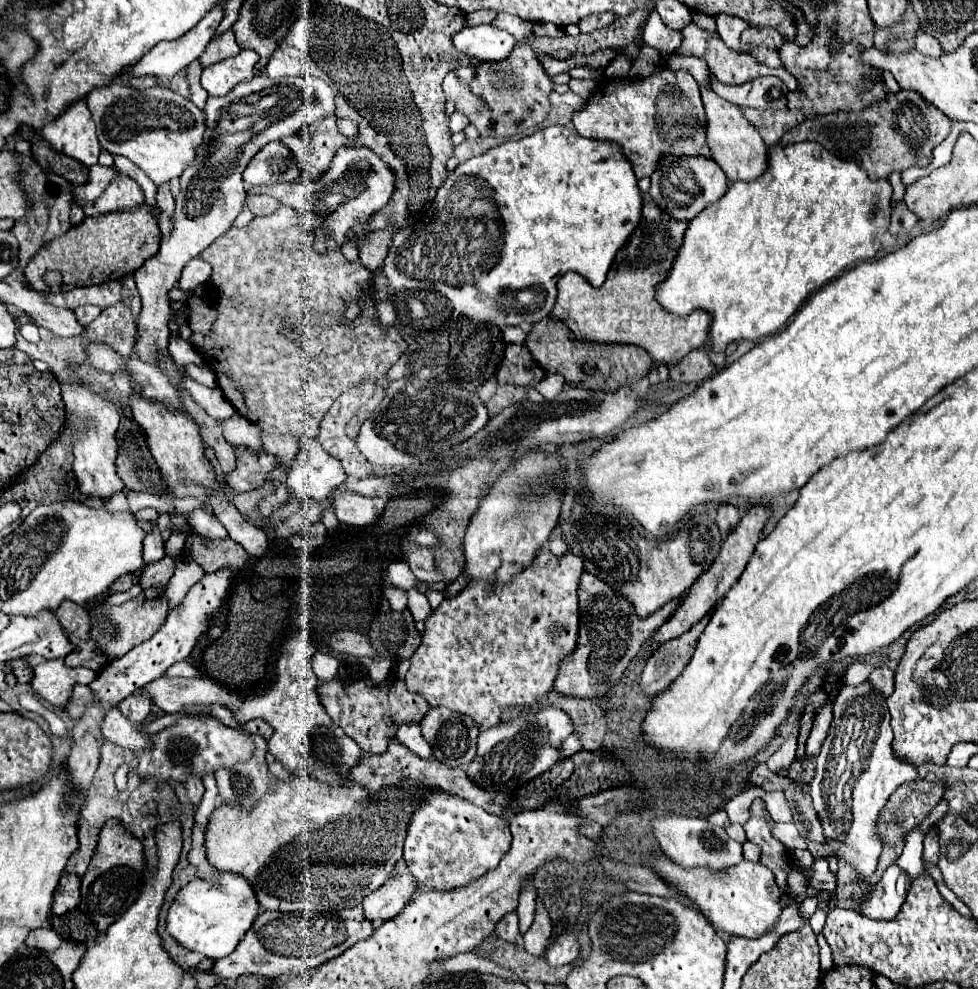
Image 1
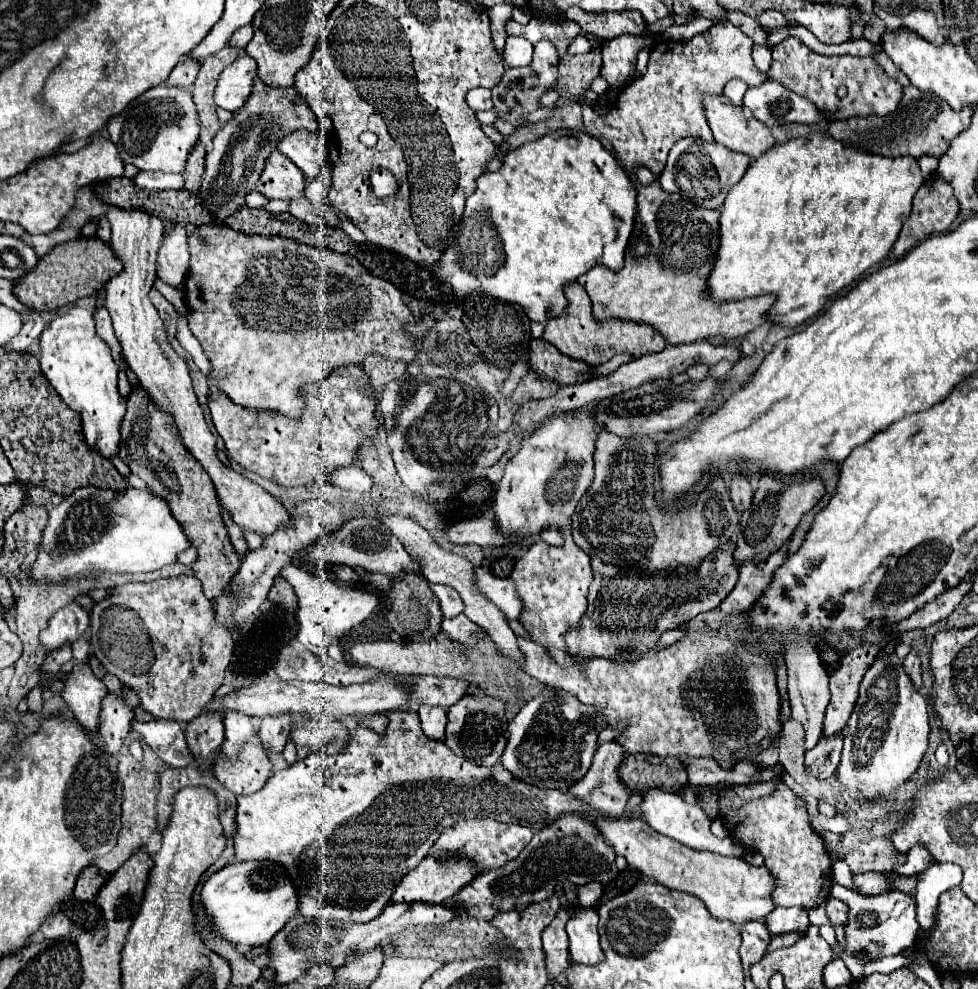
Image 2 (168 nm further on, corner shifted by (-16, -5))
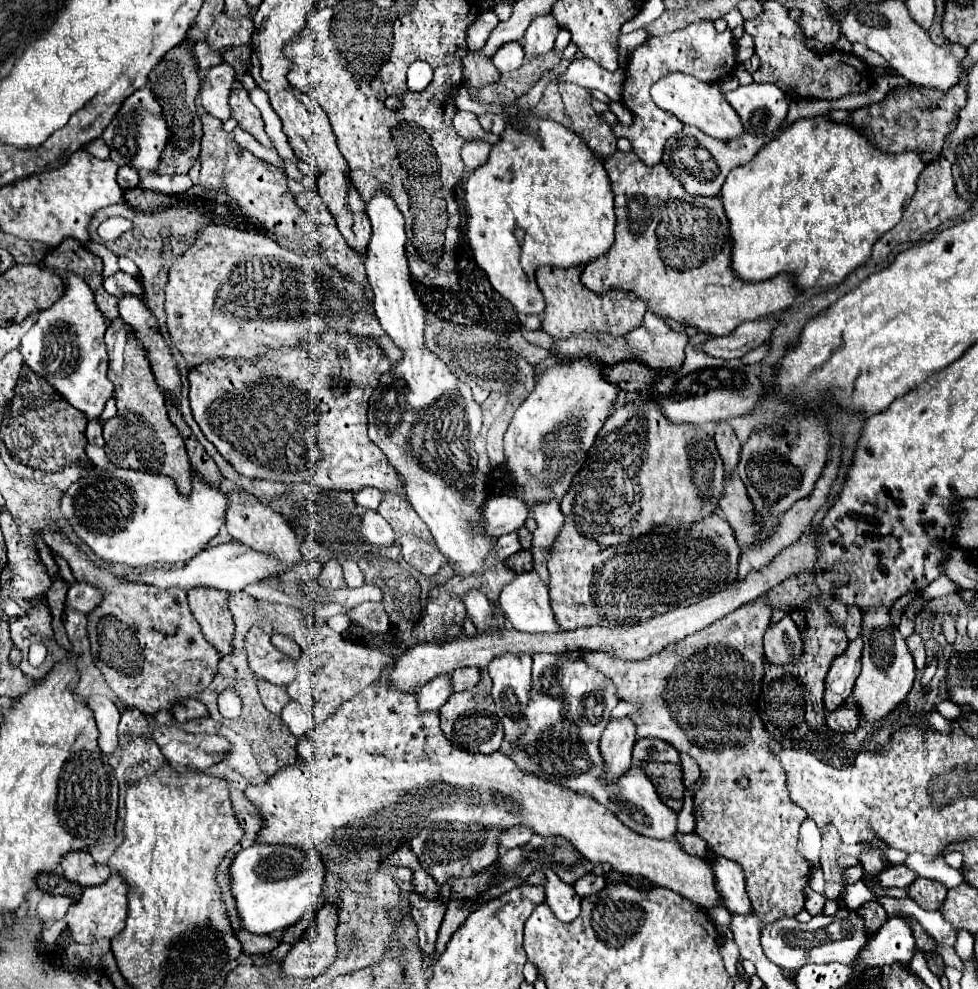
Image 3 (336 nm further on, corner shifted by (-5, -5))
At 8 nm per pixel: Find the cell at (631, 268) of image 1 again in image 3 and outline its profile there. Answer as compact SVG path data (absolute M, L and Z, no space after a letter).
M615 151L611 157L603 161L603 167L611 181L611 191L615 195L615 241L609 251L595 261L587 263L581 275L581 281L595 293L603 293L609 289L625 289L633 291L641 297L653 313L659 313L663 319L689 321L689 325L699 331L707 331L711 335L727 335L735 331L741 323L763 319L773 313L785 311L801 289L795 285L789 273L777 275L767 281L749 283L735 275L731 269L731 249L733 241L729 235L729 219L723 209L721 197L703 197L689 195L681 189L681 181L673 177L673 173L663 165L645 165L633 151Z

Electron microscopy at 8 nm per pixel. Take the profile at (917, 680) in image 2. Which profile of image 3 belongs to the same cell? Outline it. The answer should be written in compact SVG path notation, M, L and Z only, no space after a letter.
M911 633L907 637L907 645L909 645L909 651L913 653L913 659L915 659L915 667L917 669L923 669L927 659L925 659L925 643L923 639L917 635L917 633Z

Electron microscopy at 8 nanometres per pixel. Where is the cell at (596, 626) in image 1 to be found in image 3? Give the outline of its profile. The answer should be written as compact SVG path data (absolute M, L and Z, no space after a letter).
M711 513L701 521L693 523L691 529L669 529L667 525L657 525L657 529L631 539L621 545L603 547L595 539L585 537L573 519L565 519L561 533L553 543L553 555L549 559L549 595L551 607L555 611L557 623L569 631L579 629L583 625L627 625L633 621L645 621L653 617L653 613L665 613L665 609L673 609L675 603L691 605L693 601L701 601L701 597L709 597L709 593L717 593L737 577L741 549L735 541L733 529L721 517L721 513Z

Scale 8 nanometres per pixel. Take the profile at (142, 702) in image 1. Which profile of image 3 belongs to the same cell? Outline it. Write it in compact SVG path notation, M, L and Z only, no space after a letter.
M49 525L43 529L45 543L59 553L71 567L75 581L89 581L99 589L105 589L105 601L89 615L87 631L91 641L91 655L95 657L95 665L105 675L109 687L123 699L125 705L137 707L143 713L169 711L175 701L197 697L203 689L209 687L213 677L217 675L217 663L221 655L209 645L201 633L201 625L189 611L187 595L183 589L153 589L153 585L137 585L127 581L117 581L117 575L97 567L83 551L79 551L67 535L59 531L59 527Z

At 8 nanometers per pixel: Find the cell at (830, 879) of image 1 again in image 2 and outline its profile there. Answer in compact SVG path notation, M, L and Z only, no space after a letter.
M864 873L864 875L852 875L856 889L862 895L880 895L890 891L890 873Z

